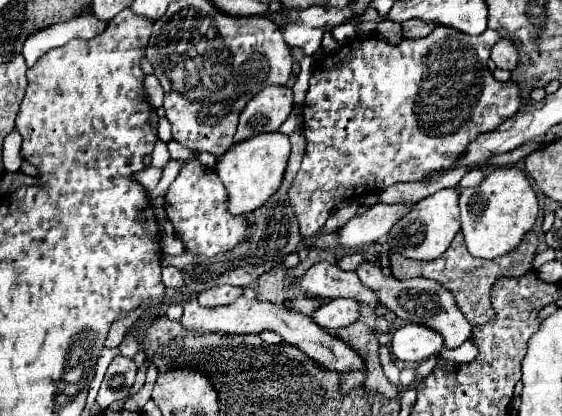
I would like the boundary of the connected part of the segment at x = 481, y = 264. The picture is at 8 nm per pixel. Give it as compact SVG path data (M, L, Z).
M459 232L449 250L439 256L437 260L431 262L419 262L419 260L407 260L395 252L389 254L391 260L391 272L397 280L407 280L407 278L415 278L415 276L425 276L425 278L433 278L439 284L443 284L455 298L459 310L463 312L463 316L469 320L469 324L479 326L479 324L487 324L495 318L493 314L493 306L491 306L491 288L495 284L497 278L501 276L509 276L509 278L519 278L523 274L527 274L529 270L533 270L533 258L537 254L537 234L529 232L523 238L523 244L519 248L515 248L515 252L509 252L507 256L495 258L495 260L479 260L473 258L467 252L467 246L463 244L463 234Z

